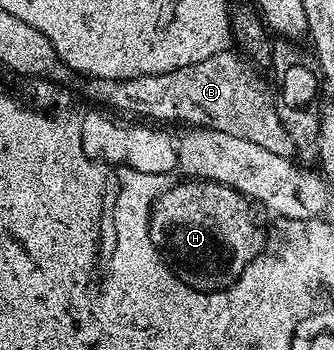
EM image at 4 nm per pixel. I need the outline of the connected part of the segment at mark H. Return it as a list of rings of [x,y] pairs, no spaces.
[[[189,178],[188,183],[176,183],[159,192],[152,200],[152,209],[148,217],[148,231],[152,234],[152,242],[157,248],[166,250],[166,262],[177,275],[183,279],[187,287],[196,291],[219,291],[233,283],[265,250],[264,231],[252,220],[253,208],[249,200],[232,187],[221,183],[213,183],[211,179]]]

